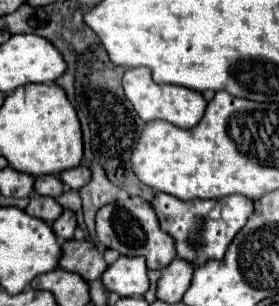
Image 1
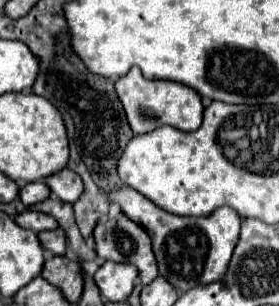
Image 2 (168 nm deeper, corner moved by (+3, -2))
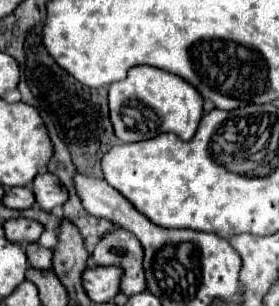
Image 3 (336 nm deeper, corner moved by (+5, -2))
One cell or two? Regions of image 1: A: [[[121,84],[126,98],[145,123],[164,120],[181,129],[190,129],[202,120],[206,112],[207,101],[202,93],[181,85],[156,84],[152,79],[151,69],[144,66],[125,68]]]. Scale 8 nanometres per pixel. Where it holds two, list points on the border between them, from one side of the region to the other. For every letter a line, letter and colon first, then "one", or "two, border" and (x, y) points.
A: one

